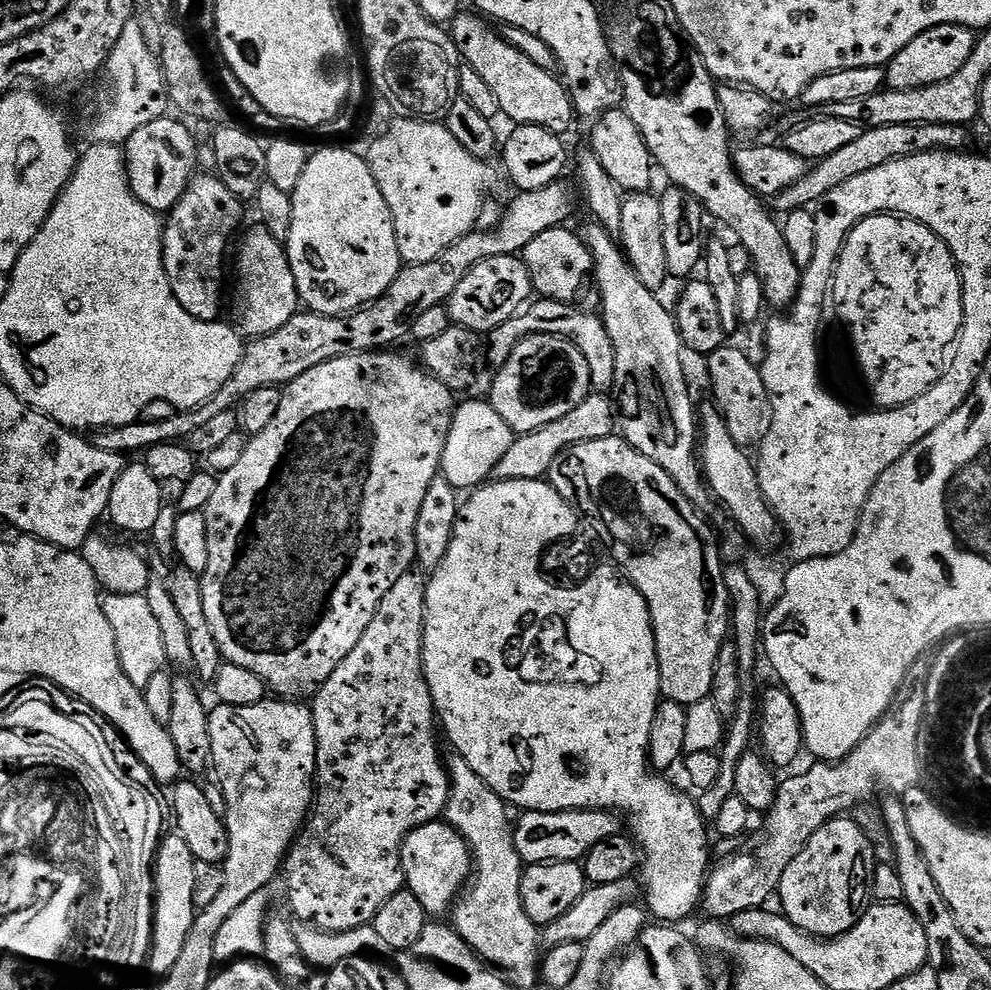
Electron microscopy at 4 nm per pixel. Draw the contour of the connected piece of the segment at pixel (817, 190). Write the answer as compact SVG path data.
M911 124L910 126L878 126L864 128L855 142L830 154L830 158L815 161L814 167L803 180L794 186L782 190L775 197L774 204L781 208L781 213L787 214L799 208L811 209L819 205L822 197L830 194L842 182L850 182L857 174L866 174L866 170L878 170L878 166L886 166L886 162L901 160L919 152L943 150L946 152L964 152L972 144L969 129L962 124Z

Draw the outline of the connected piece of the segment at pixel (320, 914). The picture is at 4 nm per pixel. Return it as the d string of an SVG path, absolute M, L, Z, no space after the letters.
M413 570L402 574L393 588L382 598L382 606L378 606L378 614L374 614L370 626L366 626L366 634L358 638L358 646L342 658L338 670L326 678L311 701L314 730L316 731L316 778L314 781L314 803L310 815L300 830L300 835L292 842L288 851L287 861L282 869L282 880L288 883L288 904L292 907L291 915L304 926L320 928L324 932L345 932L355 928L369 927L375 921L378 910L399 892L405 891L404 869L400 866L400 855L406 838L418 826L426 826L431 820L440 820L445 815L448 806L450 781L448 765L445 757L440 757L438 736L438 721L436 707L430 698L430 686L424 673L424 611L426 610L426 590L428 581L425 573Z

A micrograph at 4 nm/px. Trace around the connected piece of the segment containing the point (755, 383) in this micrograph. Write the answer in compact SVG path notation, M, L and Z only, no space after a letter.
M725 346L707 357L708 376L712 379L712 396L716 409L724 415L726 426L741 446L759 445L770 430L772 407L757 361L752 361L740 348Z

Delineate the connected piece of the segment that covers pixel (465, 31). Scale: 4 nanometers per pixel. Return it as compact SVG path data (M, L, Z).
M460 14L450 25L451 38L463 63L478 70L479 76L497 96L501 113L505 117L508 115L513 120L513 125L533 124L557 134L564 134L572 120L574 121L574 109L572 99L568 97L568 89L553 73L534 66L534 62L530 62L530 58L526 58L522 50L514 50L514 46L510 46L499 31L494 32L488 26L487 19L476 16Z

